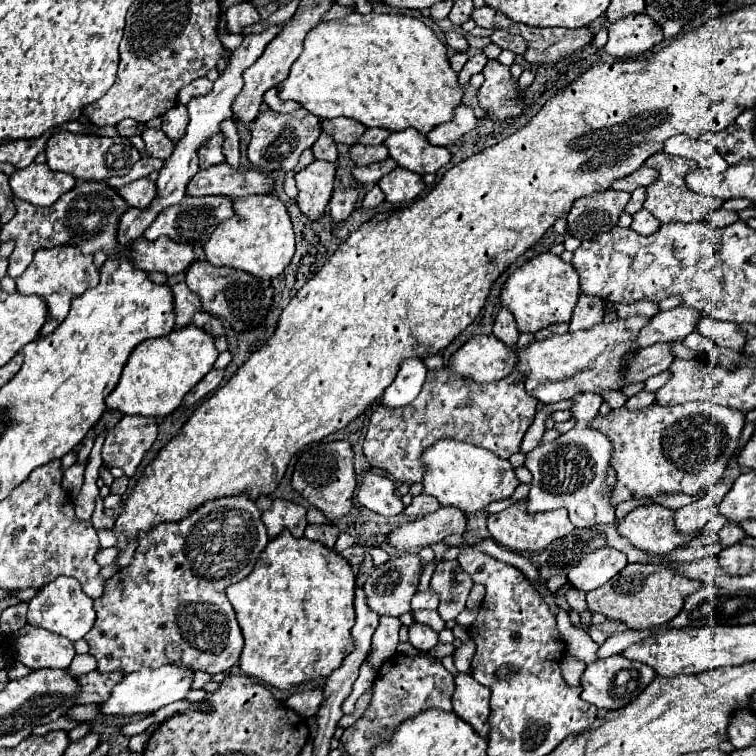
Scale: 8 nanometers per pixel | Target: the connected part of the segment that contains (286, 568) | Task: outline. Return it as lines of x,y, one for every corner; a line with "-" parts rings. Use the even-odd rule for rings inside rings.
289,532
275,536
275,540
269,540
261,552
251,576
231,584
225,594
237,612
237,622
245,638
239,668
247,676
277,688
291,688
305,680
329,676
353,650
351,628
355,624
355,572
341,554
317,540
295,538

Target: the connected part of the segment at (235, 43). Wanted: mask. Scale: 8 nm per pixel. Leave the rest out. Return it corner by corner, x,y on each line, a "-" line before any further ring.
223,18
218,24
218,36
223,44
224,48
234,50
240,46
243,41
243,37
240,34
227,34
226,31
226,20

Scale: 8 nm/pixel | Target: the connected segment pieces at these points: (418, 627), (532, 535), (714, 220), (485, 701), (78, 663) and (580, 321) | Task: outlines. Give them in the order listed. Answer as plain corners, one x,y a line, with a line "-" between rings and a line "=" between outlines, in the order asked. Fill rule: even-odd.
415,622
411,628
409,628
409,642
421,650
421,652
429,652
435,644
437,644
437,632
433,632
431,628
427,628
425,624
419,624
=
523,500
511,504
509,508
505,508
499,514
489,514
487,518
487,528
493,536
493,540
513,552
541,552
543,548
547,548
553,540
567,536
571,530
575,530
575,526
571,524
571,520
567,518
567,510
551,510
551,512
537,512
537,514
527,514
523,510
=
723,208
711,212
711,214
705,218
705,222
711,224
711,226
727,226
727,224
737,222
737,220
739,220
739,216
737,216
735,212
729,212
729,210
723,210
=
459,672
455,676
453,712
469,722
475,732
487,736
489,732
489,688
479,684
469,672
=
85,654
85,656
77,656
77,658
71,662
69,670
71,670
73,676
79,676
79,674
83,674
83,672
91,672
91,670
97,670
97,668
95,668
95,658
91,658
89,654
=
579,296
579,302
569,322
569,330
589,330
599,322
603,322
603,300
597,296

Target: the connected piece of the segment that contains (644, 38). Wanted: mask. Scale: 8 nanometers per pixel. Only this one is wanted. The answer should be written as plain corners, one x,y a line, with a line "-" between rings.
647,14
625,16
613,22
607,30
609,30
609,40
605,44
605,50
615,58
641,56
663,40
659,24

